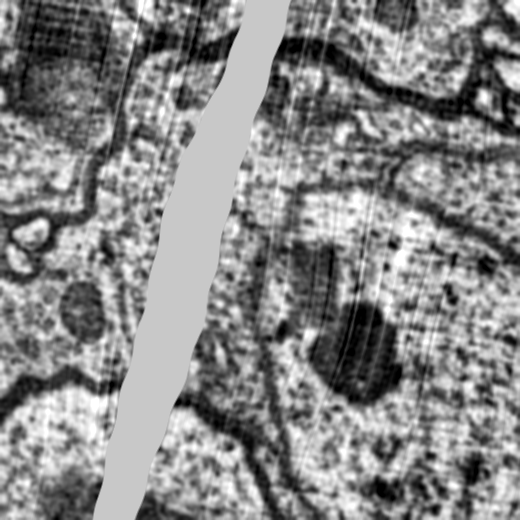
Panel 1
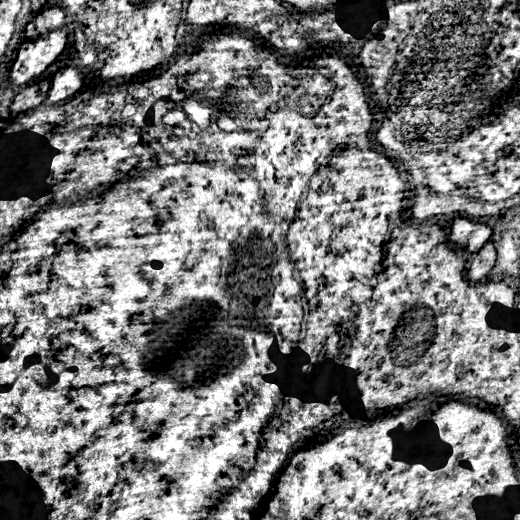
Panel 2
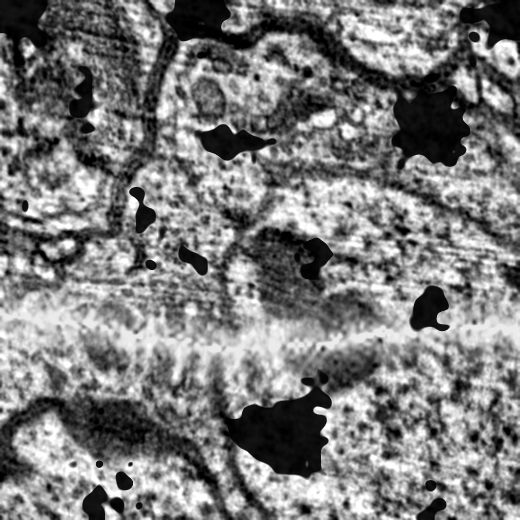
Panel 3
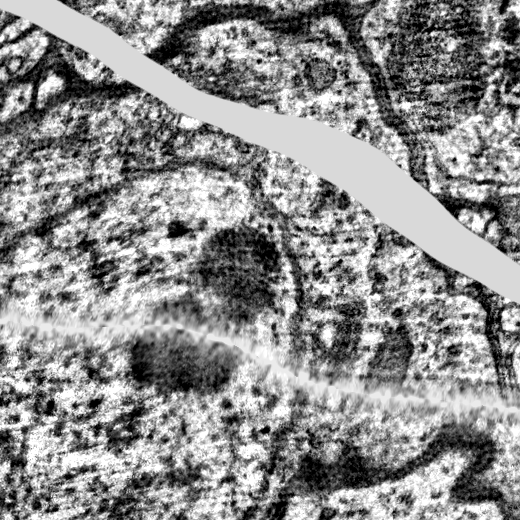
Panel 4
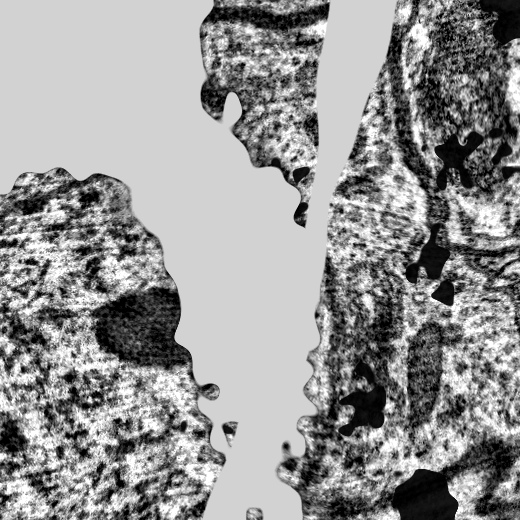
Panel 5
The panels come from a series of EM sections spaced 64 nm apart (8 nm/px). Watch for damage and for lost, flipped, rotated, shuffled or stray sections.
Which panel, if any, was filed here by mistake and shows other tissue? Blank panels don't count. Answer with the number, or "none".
none

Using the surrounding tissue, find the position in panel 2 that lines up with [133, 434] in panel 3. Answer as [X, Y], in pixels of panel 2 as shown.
[360, 444]

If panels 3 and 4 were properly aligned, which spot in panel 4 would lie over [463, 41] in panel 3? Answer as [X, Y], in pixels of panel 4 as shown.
[49, 54]

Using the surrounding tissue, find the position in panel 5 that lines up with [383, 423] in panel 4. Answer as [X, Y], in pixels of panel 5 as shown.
[416, 421]

